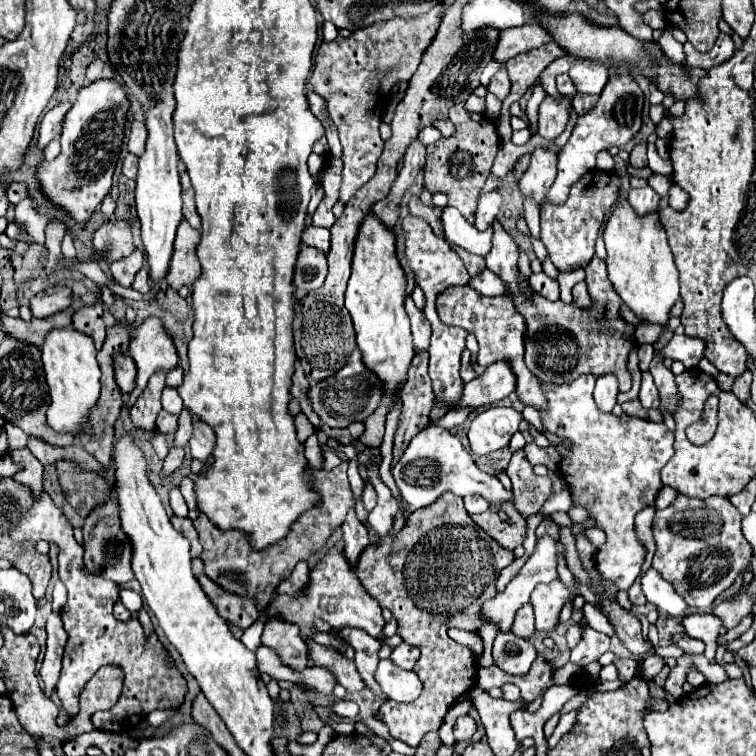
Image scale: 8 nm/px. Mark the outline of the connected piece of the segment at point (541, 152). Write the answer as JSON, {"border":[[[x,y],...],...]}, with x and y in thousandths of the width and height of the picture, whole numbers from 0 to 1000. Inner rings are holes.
{"border":[[[708,194],[702,202],[702,218],[687,239],[687,250],[692,258],[705,258],[708,269],[718,266],[729,242],[737,231],[737,202],[724,194]]]}

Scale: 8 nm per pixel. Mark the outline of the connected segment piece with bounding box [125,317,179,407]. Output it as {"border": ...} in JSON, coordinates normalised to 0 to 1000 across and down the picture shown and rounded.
{"border":[[[197,419],[181,433],[179,448],[173,448],[171,470],[181,480],[184,499],[181,499],[181,512],[179,512],[176,522],[165,525],[168,538],[173,538],[179,533],[184,520],[192,515],[197,499],[208,488],[224,491],[237,483],[237,470],[234,470],[231,454],[229,454],[226,443],[221,440],[221,435],[216,433],[216,425],[210,419]]]}

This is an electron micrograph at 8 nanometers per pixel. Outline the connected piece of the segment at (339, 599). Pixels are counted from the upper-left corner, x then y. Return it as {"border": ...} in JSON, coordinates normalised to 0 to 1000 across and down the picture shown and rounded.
{"border":[[[438,726],[433,737],[411,755],[406,787],[398,787],[396,792],[380,792],[380,787],[366,787],[361,792],[361,798],[353,803],[351,821],[361,816],[372,816],[374,821],[390,824],[396,829],[396,840],[401,848],[411,848],[417,835],[448,835],[459,827],[475,829],[504,848],[509,845],[509,819],[504,813],[501,798],[491,787],[485,787],[485,782],[470,763],[470,755],[462,750],[459,739],[454,739],[448,726]]]}

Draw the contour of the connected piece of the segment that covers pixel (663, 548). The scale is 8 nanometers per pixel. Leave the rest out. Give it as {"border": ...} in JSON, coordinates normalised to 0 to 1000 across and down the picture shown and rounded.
{"border":[[[898,655],[882,673],[866,679],[864,710],[869,721],[864,750],[874,755],[877,766],[890,774],[896,787],[901,787],[917,808],[935,808],[940,798],[975,766],[975,761],[988,753],[996,734],[993,721],[980,702],[980,679],[967,668],[962,657],[914,660],[909,655]]]}

